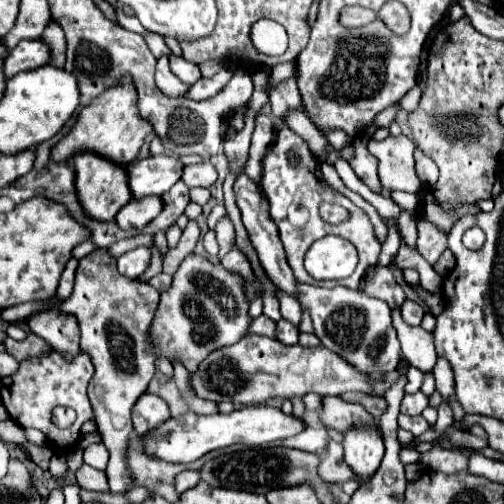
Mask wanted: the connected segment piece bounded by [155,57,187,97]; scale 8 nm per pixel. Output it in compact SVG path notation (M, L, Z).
M159 57L159 59L157 59L155 83L157 83L157 87L159 87L163 93L167 93L167 95L171 95L171 97L181 97L181 95L187 91L187 85L181 83L181 81L171 73L167 57Z

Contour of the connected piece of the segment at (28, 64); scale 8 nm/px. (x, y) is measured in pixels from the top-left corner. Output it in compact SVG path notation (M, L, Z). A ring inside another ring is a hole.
M21 41L9 51L5 59L5 77L13 77L21 71L33 71L43 67L49 59L49 47L45 41Z

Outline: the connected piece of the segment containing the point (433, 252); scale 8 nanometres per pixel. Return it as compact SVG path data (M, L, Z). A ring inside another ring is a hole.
M417 217L417 251L431 263L435 265L443 251L447 249L447 233L441 231L435 223Z

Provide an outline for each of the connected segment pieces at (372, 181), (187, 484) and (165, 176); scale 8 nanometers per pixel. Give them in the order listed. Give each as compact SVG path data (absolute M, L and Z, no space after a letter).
M367 137L355 139L355 157L351 159L351 167L355 175L375 193L383 189L377 175L377 159L367 151Z
M183 471L175 477L175 489L177 489L177 493L183 493L183 491L195 487L199 481L201 481L199 471Z
M151 155L127 167L129 189L135 199L167 193L181 177L183 165L177 157Z

